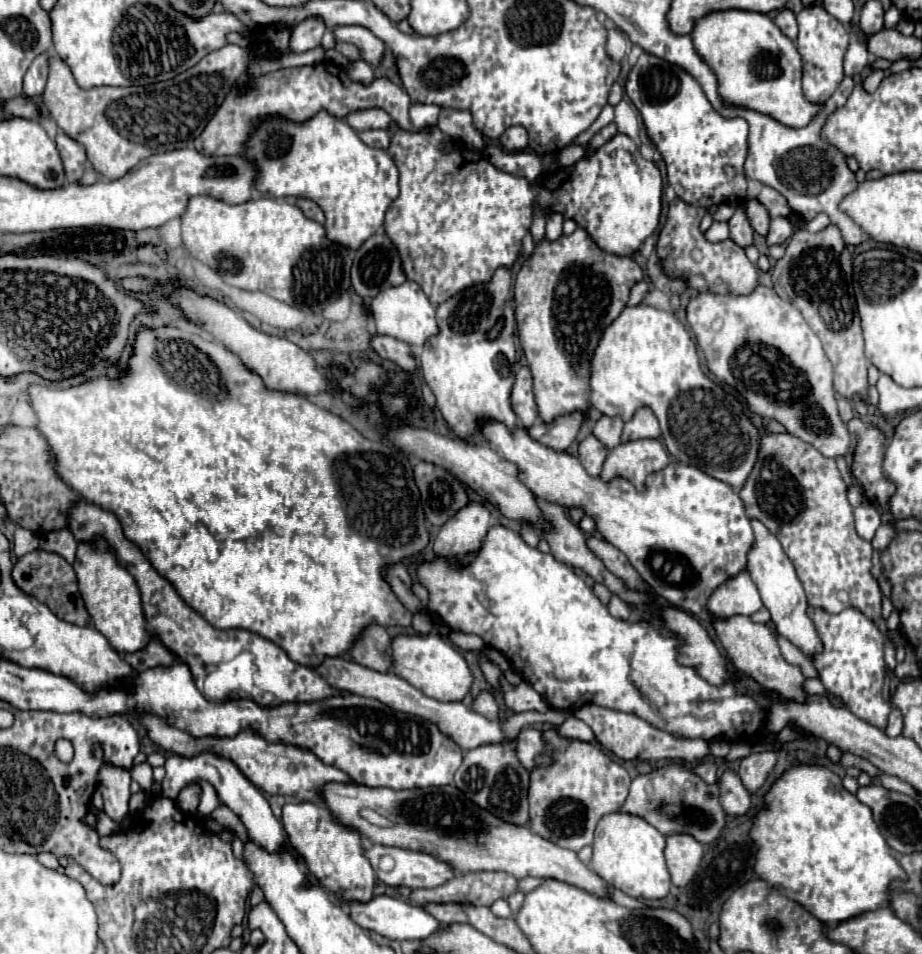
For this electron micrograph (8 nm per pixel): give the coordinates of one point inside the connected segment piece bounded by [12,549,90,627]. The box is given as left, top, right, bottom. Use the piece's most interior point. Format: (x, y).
(46, 576)

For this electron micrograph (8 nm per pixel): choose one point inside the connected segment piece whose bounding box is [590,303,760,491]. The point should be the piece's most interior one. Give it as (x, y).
(645, 356)

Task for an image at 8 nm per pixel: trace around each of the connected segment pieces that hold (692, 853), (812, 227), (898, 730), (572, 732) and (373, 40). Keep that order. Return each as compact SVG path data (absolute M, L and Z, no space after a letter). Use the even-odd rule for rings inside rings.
M674 833L666 837L664 859L674 885L684 887L694 879L694 873L702 861L702 853L702 843L686 833Z
M820 213L820 215L816 215L814 219L806 221L806 229L808 229L810 233L818 233L818 231L822 231L822 229L828 227L828 225L830 225L830 219L828 219L824 213Z
M898 707L892 709L890 719L888 719L888 727L886 727L886 735L888 737L898 737L902 735L902 713Z
M568 717L560 727L558 731L564 735L564 737L572 737L572 739L580 739L580 741L594 741L594 731L584 723L580 721L578 717Z
M344 25L344 27L334 27L334 39L336 41L344 41L344 43L352 43L358 47L360 57L370 63L370 65L378 65L382 59L382 53L386 49L384 41L380 41L372 31L368 31L366 27L358 27L358 25Z

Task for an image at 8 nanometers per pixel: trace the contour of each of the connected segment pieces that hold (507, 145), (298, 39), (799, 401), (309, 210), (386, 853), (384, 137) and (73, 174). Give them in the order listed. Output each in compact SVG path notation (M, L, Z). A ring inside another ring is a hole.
M520 125L506 129L506 133L502 133L500 137L500 145L506 151L522 151L528 147L528 133L526 129L522 129Z
M302 21L302 25L296 25L290 35L290 53L306 53L320 45L320 39L324 35L322 21Z
M758 285L746 297L700 293L698 297L690 299L686 307L686 317L696 337L696 343L706 357L710 373L736 389L746 399L752 413L764 419L776 419L786 427L790 435L816 447L826 457L848 453L850 433L836 409L836 391L832 387L830 361L826 361L818 335L810 329L810 325L804 321L798 309L794 309L792 303L780 299L774 289Z
M298 199L296 205L306 213L306 217L310 217L310 219L314 219L318 223L324 223L324 213L322 213L322 209L314 201L310 201L310 199Z
M372 845L364 849L366 859L374 867L378 879L392 887L438 887L450 877L454 877L454 869L450 869L446 863L434 859L428 853L400 849L400 847L388 847L388 845ZM384 857L392 859L392 869L382 869L380 861Z
M372 129L372 131L362 131L360 139L374 149L388 149L390 145L390 133L384 129Z
M58 133L58 135L56 135L56 145L58 145L60 157L62 157L62 163L64 163L66 181L68 181L68 183L80 181L80 177L82 177L86 165L88 165L84 147L82 147L78 141L70 139L66 133Z

